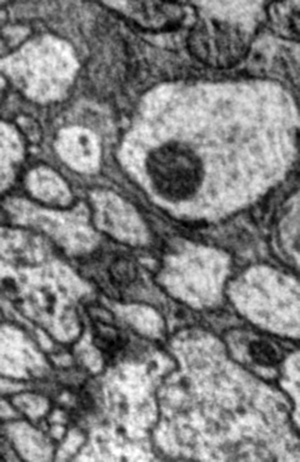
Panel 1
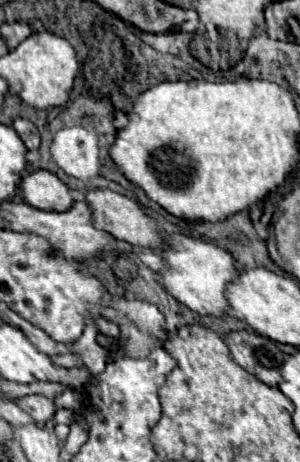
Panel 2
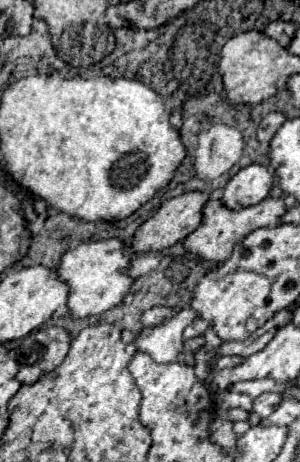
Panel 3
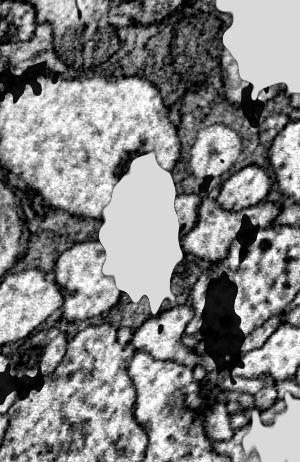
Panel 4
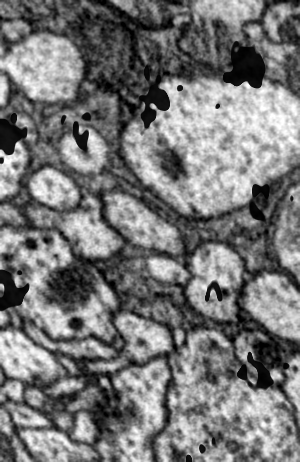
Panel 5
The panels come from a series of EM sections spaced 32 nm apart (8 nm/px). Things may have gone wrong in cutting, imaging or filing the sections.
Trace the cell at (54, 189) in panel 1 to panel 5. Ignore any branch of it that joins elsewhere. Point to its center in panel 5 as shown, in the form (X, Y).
(48, 187)

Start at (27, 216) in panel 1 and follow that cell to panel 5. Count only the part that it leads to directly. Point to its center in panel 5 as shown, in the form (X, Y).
(90, 236)

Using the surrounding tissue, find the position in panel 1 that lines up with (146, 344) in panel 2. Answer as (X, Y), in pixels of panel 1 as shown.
(145, 346)

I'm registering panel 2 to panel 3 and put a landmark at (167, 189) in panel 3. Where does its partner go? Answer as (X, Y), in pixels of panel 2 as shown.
(130, 186)

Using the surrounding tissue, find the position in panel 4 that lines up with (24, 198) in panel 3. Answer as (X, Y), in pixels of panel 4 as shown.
(22, 196)

